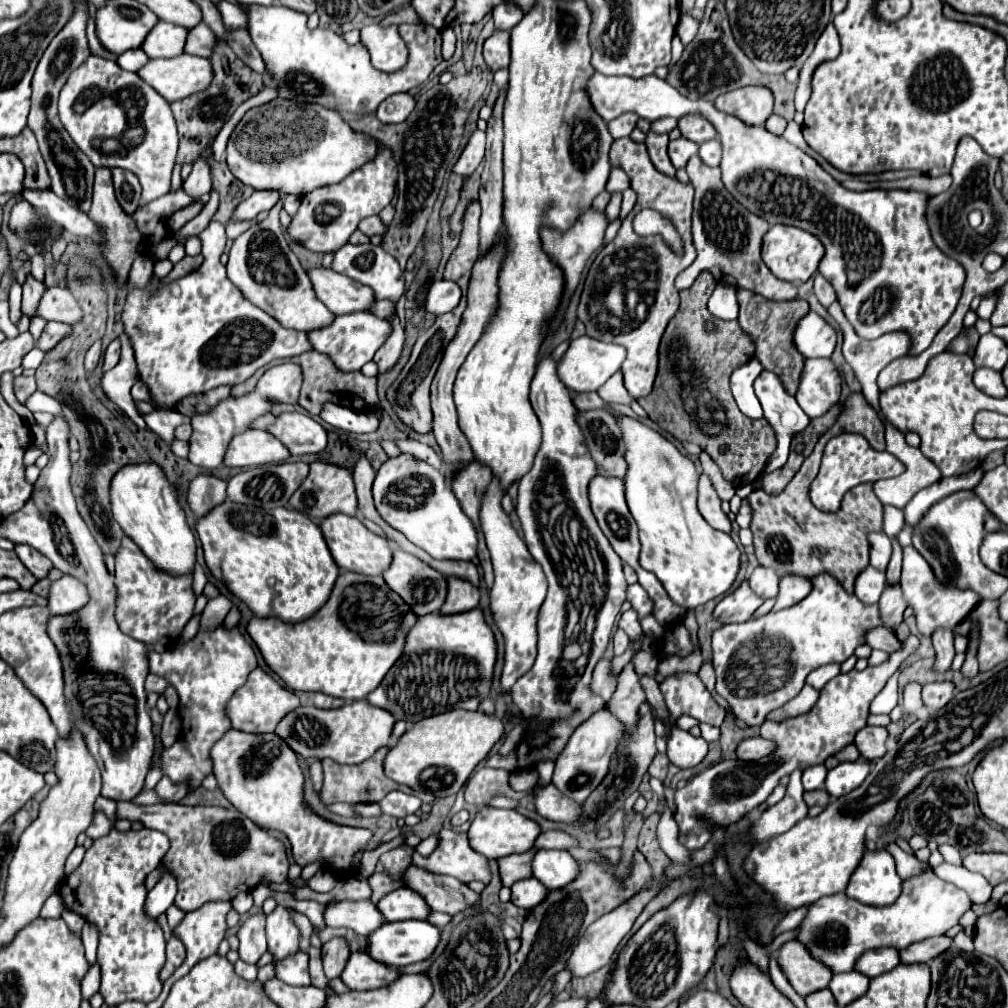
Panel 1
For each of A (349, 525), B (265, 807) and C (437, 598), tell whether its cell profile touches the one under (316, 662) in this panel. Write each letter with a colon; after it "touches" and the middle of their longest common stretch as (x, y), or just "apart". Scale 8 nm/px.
A: touches (361, 573)
B: apart
C: touches (399, 596)

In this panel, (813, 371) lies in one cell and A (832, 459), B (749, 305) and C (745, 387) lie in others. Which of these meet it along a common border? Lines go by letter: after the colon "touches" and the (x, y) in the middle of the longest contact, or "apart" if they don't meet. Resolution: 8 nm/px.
A: apart
B: touches (799, 377)
C: apart

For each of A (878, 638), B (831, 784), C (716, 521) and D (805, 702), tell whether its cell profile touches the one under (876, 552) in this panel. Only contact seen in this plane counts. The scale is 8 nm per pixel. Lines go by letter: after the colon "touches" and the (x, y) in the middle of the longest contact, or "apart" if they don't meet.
A: apart
B: apart
C: apart
D: apart

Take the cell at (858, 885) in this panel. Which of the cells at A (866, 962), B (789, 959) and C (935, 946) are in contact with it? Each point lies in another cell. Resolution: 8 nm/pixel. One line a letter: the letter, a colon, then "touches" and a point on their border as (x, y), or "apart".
A: apart
B: apart
C: apart

